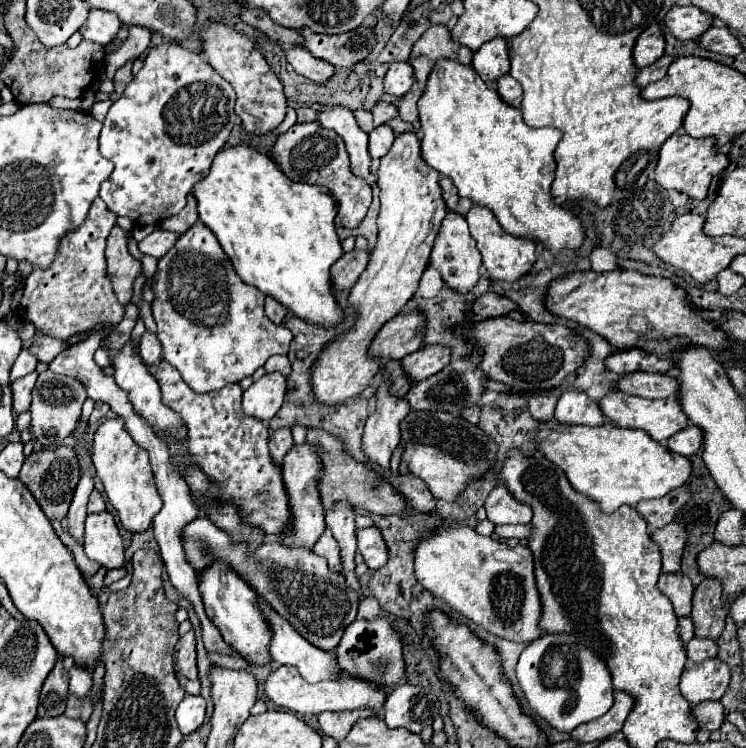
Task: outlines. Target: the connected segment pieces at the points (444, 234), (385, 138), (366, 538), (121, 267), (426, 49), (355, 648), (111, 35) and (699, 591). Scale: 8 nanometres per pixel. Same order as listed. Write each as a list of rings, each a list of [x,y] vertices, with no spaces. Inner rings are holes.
[[[454,212],[446,214],[446,218],[442,222],[442,230],[440,230],[440,234],[436,238],[436,244],[434,244],[434,250],[432,250],[432,266],[440,272],[444,284],[448,288],[452,288],[454,292],[468,294],[478,284],[482,258],[480,258],[480,252],[476,248],[474,238],[470,236],[470,230],[468,230],[468,224],[466,224],[464,216],[454,214]]]
[[[382,124],[370,132],[370,156],[372,158],[382,158],[388,154],[392,142],[394,142],[394,132],[388,124]]]
[[[370,526],[364,530],[356,528],[356,550],[364,556],[364,562],[372,570],[378,570],[386,564],[388,550],[386,550],[386,544],[382,542],[382,534],[378,532],[376,526]]]
[[[114,226],[108,236],[106,246],[106,260],[108,260],[108,278],[112,280],[116,298],[120,304],[130,304],[134,280],[142,272],[140,260],[130,256],[126,248],[126,232],[120,226]]]
[[[432,26],[414,44],[412,56],[410,56],[410,64],[414,68],[418,84],[422,88],[426,86],[428,74],[432,72],[434,64],[440,58],[448,58],[448,60],[454,60],[454,62],[460,62],[466,66],[472,64],[472,52],[466,50],[466,46],[456,44],[446,26]]]
[[[378,616],[374,620],[354,620],[336,646],[338,662],[342,670],[354,678],[364,678],[376,686],[392,690],[392,686],[406,680],[406,666],[402,658],[402,642],[392,620]]]
[[[92,8],[90,18],[86,20],[86,26],[82,26],[80,32],[82,32],[84,40],[90,40],[90,42],[106,46],[106,44],[110,44],[110,40],[116,38],[120,26],[122,26],[122,22],[118,20],[116,14]]]
[[[706,578],[696,586],[690,618],[694,622],[696,638],[718,640],[726,622],[726,610],[722,606],[722,586],[718,580]]]

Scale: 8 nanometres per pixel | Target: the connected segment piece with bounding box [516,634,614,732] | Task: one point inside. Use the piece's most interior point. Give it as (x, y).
(564, 707)

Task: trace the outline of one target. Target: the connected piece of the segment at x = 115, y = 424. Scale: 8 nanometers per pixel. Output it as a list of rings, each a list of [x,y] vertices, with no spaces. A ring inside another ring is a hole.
[[[120,418],[106,420],[96,430],[92,460],[96,466],[96,474],[104,484],[106,496],[110,504],[114,506],[114,510],[118,512],[118,518],[124,530],[134,532],[134,534],[148,530],[148,526],[152,524],[152,518],[162,508],[162,498],[154,484],[154,474],[152,474],[152,466],[150,466],[146,450],[142,450],[130,438],[130,434],[126,434],[124,422]]]

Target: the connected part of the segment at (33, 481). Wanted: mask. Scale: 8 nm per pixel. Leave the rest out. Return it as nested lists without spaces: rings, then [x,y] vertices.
[[[58,446],[58,448],[40,448],[34,450],[22,470],[20,470],[20,480],[30,488],[34,498],[38,500],[40,508],[46,512],[46,516],[56,516],[62,520],[68,512],[68,506],[72,502],[72,494],[76,490],[76,484],[80,480],[80,464],[76,458],[74,448],[68,446]]]

